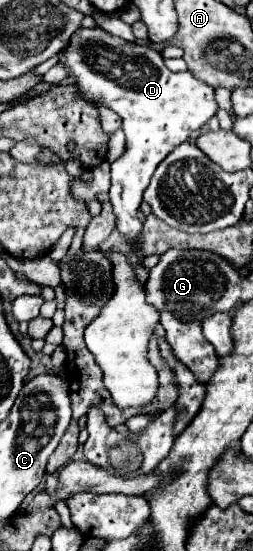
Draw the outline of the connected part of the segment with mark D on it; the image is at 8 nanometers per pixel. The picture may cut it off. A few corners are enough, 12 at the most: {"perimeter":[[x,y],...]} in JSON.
{"perimeter":[[79,27],[61,61],[119,113],[117,229],[137,251],[157,165],[217,115],[215,89],[161,53]]}

